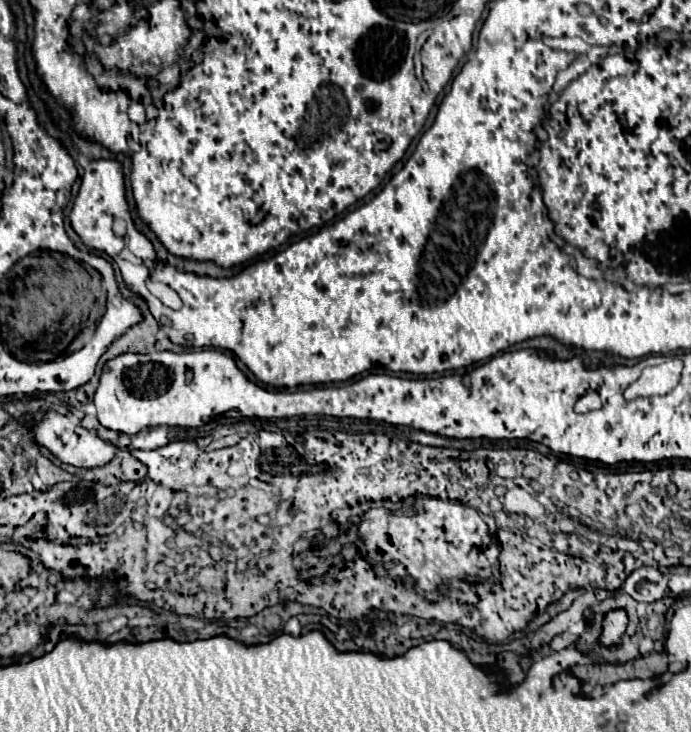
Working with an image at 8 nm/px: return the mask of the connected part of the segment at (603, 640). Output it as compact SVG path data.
M612 609L602 617L602 633L600 633L600 645L614 647L622 643L622 635L628 627L628 615L624 609Z

